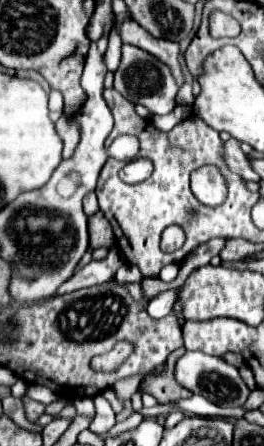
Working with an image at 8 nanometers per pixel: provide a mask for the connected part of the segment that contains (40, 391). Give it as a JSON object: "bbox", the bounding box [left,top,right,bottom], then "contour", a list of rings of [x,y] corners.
{"bbox":[26,384,58,405],"contour":[[[30,384],[28,386],[26,395],[37,402],[41,402],[44,405],[48,405],[58,399],[57,393],[55,391],[46,386],[38,384]]]}

